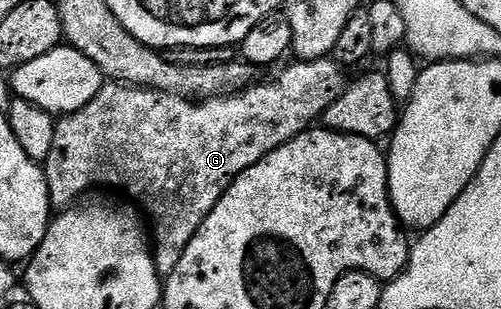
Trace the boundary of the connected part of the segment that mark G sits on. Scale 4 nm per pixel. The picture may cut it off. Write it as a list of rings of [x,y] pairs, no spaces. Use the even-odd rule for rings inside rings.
[[[331,58],[323,60],[297,59],[295,63],[290,65],[289,68],[281,67],[279,69],[281,72],[273,80],[266,81],[265,84],[256,82],[242,92],[233,92],[226,96],[211,96],[208,100],[187,100],[174,94],[156,92],[152,88],[134,88],[131,84],[118,84],[115,82],[105,83],[104,87],[98,90],[98,94],[94,94],[94,98],[90,98],[90,102],[86,102],[86,106],[82,106],[82,110],[72,112],[68,116],[59,117],[56,121],[54,146],[50,149],[50,158],[45,160],[42,165],[53,209],[63,210],[73,207],[83,197],[80,195],[87,188],[96,188],[99,184],[105,184],[108,188],[121,188],[126,195],[133,196],[148,211],[148,216],[152,219],[153,229],[151,228],[150,236],[154,241],[156,269],[160,271],[161,277],[167,278],[178,266],[186,246],[190,246],[190,238],[194,238],[194,234],[198,234],[202,222],[210,214],[210,210],[214,210],[214,206],[220,201],[222,194],[226,194],[228,187],[243,172],[250,170],[250,166],[262,162],[262,158],[266,158],[274,150],[278,150],[283,144],[290,142],[300,132],[307,132],[309,128],[313,127],[323,117],[324,111],[343,94],[346,87],[346,79],[344,80],[346,72],[335,60]]]

